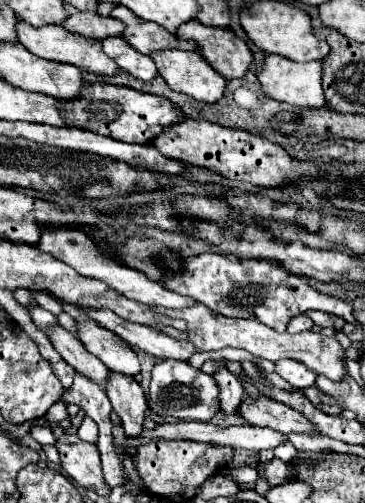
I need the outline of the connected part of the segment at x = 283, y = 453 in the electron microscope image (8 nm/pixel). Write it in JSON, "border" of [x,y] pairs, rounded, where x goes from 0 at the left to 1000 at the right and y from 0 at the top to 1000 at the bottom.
{"border":[[[792,879],[775,883],[775,887],[759,887],[748,899],[753,899],[753,911],[764,911],[775,918],[797,918],[797,911],[808,911],[808,903],[814,903],[808,887],[792,883]]]}

